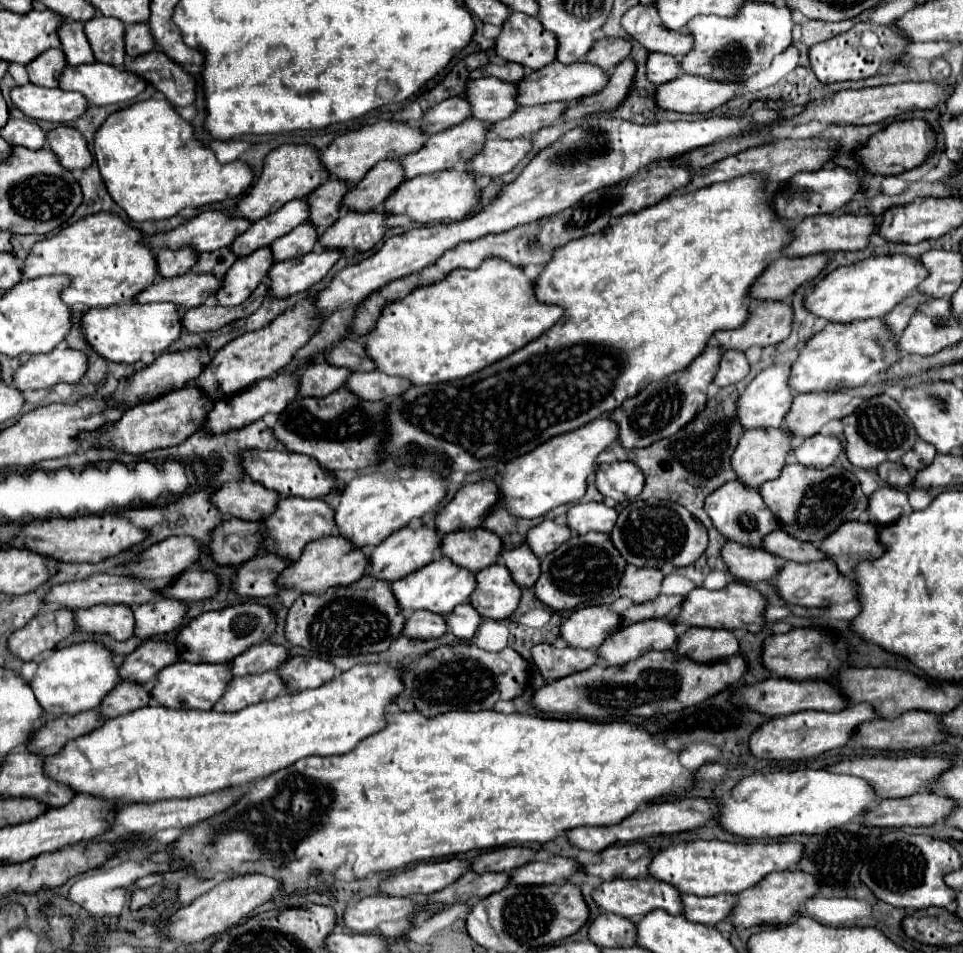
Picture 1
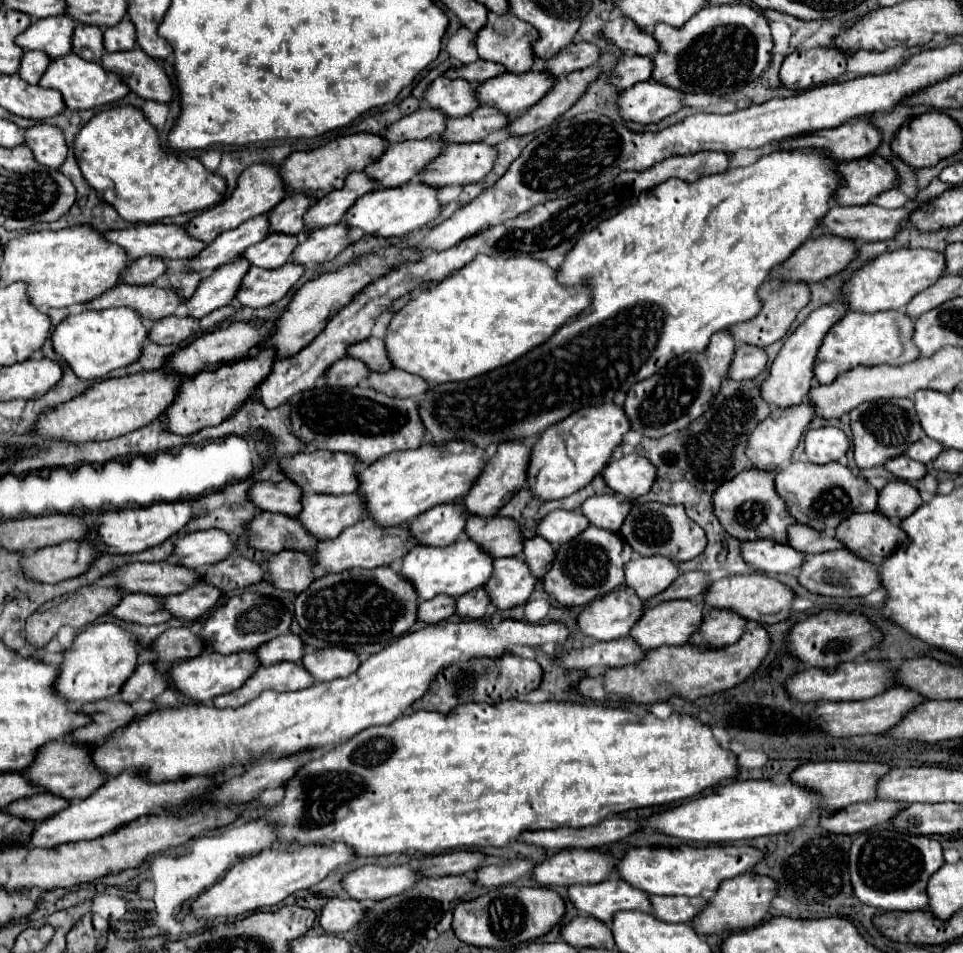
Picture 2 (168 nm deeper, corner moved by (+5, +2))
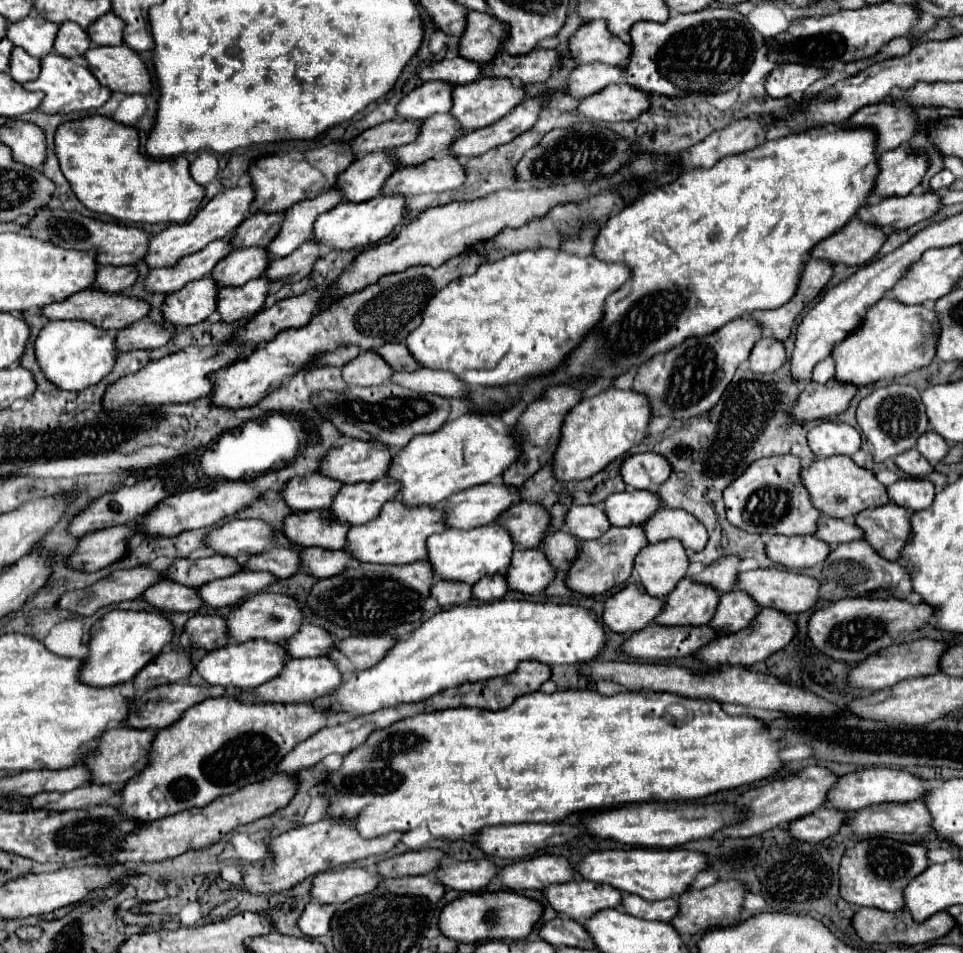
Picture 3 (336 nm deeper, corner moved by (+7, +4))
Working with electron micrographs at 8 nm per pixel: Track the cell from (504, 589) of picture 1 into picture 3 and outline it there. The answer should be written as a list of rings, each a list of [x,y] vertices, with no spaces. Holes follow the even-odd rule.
[[[538,548],[534,550],[514,550],[510,568],[506,570],[508,588],[522,594],[542,592],[550,580],[554,578],[554,570],[550,562],[540,554]]]

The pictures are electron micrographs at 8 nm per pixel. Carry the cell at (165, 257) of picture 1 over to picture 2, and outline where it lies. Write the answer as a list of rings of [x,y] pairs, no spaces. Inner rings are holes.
[[[146,256],[140,260],[128,262],[124,272],[120,274],[120,280],[130,286],[148,286],[148,284],[154,284],[154,280],[162,274],[164,274],[162,258]]]

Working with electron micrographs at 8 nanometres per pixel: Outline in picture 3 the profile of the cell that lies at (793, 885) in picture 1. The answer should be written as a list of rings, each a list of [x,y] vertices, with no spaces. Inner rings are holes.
[[[718,880],[716,884],[702,888],[702,890],[690,888],[688,894],[682,894],[678,898],[680,914],[672,920],[672,924],[680,934],[688,934],[688,936],[694,936],[700,930],[708,930],[708,928],[734,926],[742,920],[740,916],[742,916],[746,894],[748,894],[748,886],[744,882],[736,882],[736,880]]]

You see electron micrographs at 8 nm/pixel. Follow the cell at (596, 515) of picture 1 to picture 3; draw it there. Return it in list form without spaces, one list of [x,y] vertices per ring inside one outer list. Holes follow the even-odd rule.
[[[628,488],[624,492],[612,494],[602,504],[608,522],[612,526],[632,526],[642,524],[654,510],[660,508],[660,500],[654,492],[648,490],[634,490]]]

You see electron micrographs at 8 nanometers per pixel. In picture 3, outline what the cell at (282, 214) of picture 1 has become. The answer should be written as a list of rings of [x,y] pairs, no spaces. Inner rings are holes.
[[[216,240],[208,244],[204,250],[196,254],[188,254],[180,258],[174,266],[170,268],[154,268],[150,270],[146,278],[146,288],[152,292],[174,292],[180,290],[184,284],[210,276],[212,268],[226,258],[232,252],[232,242],[226,240]]]

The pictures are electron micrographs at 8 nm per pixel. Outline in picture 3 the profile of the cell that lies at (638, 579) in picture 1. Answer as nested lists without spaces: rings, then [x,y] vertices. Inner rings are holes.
[[[664,540],[656,546],[648,544],[634,560],[634,572],[650,596],[666,598],[674,586],[686,576],[688,556],[680,540]]]

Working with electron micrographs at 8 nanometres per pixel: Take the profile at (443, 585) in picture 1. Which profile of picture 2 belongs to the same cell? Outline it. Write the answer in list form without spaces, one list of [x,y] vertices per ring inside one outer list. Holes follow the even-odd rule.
[[[466,538],[444,548],[422,548],[422,546],[412,548],[402,562],[400,574],[414,584],[420,600],[430,600],[436,594],[448,594],[458,598],[478,586],[484,586],[492,576],[492,564],[494,558],[480,544]]]

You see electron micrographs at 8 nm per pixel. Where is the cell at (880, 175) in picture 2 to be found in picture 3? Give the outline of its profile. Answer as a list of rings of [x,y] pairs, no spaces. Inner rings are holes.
[[[908,146],[894,148],[878,156],[878,176],[872,194],[906,196],[922,180],[928,168],[926,154],[914,154]]]

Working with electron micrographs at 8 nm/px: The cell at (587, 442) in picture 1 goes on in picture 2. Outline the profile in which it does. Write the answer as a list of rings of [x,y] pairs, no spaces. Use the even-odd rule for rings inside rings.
[[[600,404],[598,408],[582,408],[566,420],[546,428],[546,432],[532,446],[528,468],[528,486],[542,500],[556,500],[578,492],[588,486],[596,474],[610,462],[614,448],[622,444],[624,434],[630,430],[626,412],[616,404]]]

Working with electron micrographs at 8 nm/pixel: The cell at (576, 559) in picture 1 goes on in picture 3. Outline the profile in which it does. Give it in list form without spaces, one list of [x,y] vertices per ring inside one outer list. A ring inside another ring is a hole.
[[[610,526],[608,532],[602,534],[602,538],[580,540],[580,550],[578,550],[576,558],[572,560],[572,566],[566,574],[566,586],[572,592],[584,594],[584,596],[600,596],[600,594],[608,592],[610,588],[624,584],[630,578],[636,554],[646,544],[648,542],[646,542],[644,530],[640,526],[626,526],[626,528]]]

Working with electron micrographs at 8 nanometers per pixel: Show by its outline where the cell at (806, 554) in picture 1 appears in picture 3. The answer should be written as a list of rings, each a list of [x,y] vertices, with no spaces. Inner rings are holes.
[[[818,518],[818,530],[814,536],[830,546],[842,544],[842,542],[852,542],[852,540],[862,540],[862,530],[854,526],[854,522],[848,520],[836,520],[836,518]]]

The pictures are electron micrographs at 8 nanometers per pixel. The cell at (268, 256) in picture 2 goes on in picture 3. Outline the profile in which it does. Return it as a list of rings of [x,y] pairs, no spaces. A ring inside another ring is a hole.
[[[262,246],[232,250],[212,270],[212,278],[220,286],[242,286],[252,278],[260,278],[270,264],[270,254]]]

